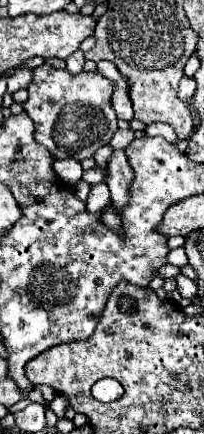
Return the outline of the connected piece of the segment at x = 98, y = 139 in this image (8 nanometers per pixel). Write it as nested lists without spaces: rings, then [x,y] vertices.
[[[47,63],[33,71],[33,79],[27,87],[29,99],[23,109],[35,123],[35,141],[51,151],[55,159],[73,157],[83,161],[93,157],[97,149],[109,145],[117,131],[117,117],[111,107],[113,83],[97,71],[71,77],[65,69],[53,69]]]

